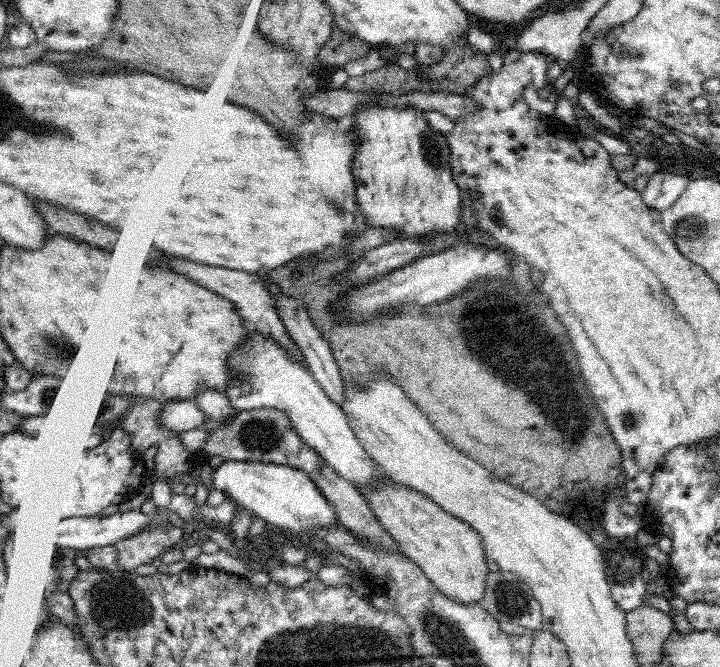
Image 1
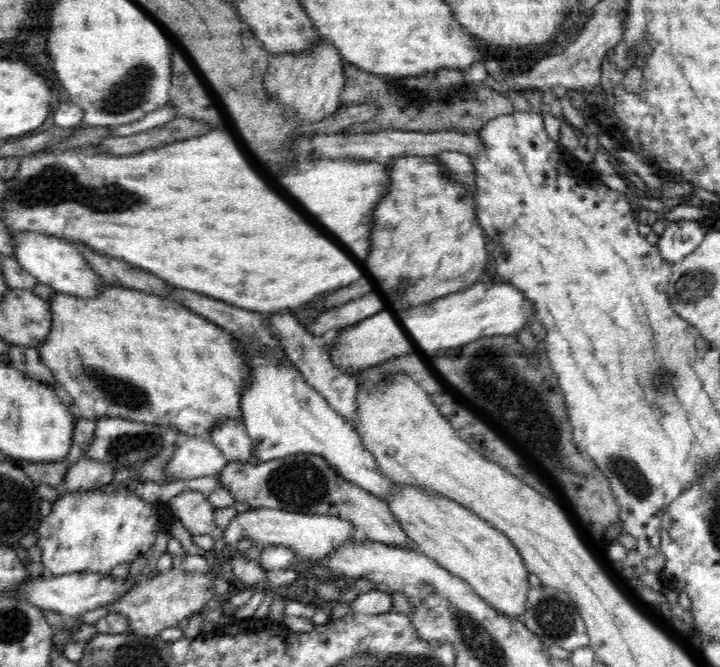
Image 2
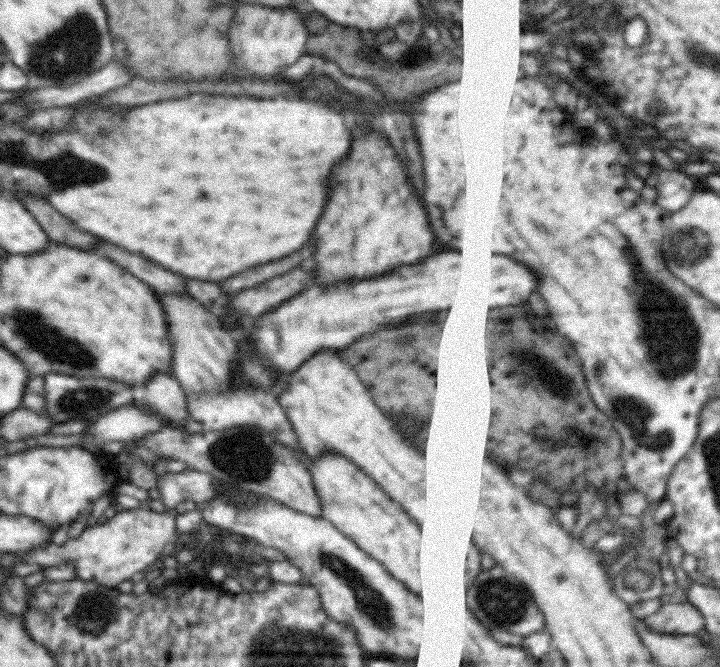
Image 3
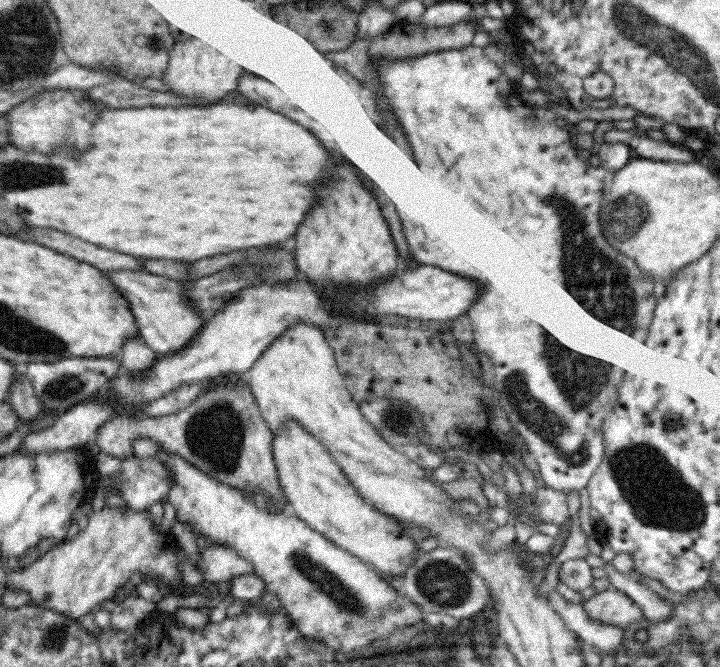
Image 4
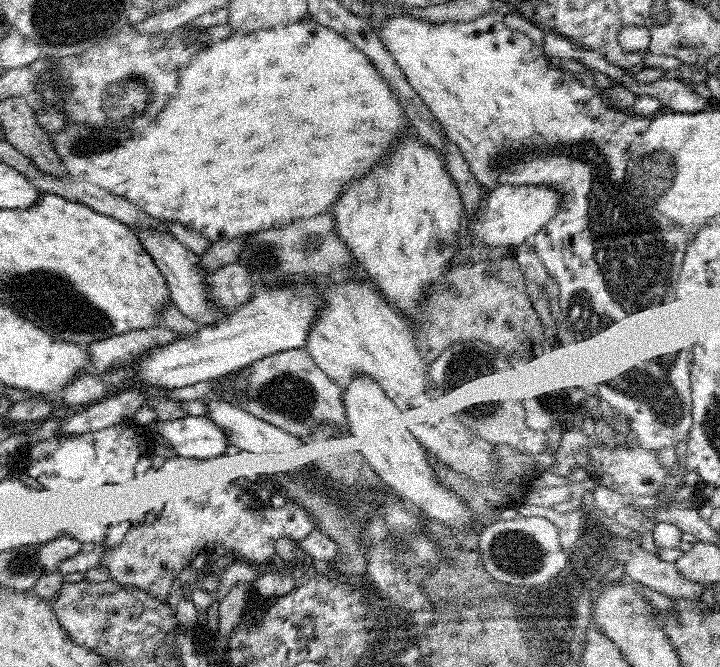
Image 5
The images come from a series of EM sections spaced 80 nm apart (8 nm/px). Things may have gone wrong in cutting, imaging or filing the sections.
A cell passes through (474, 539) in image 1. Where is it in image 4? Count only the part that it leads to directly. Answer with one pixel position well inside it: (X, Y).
(319, 493)

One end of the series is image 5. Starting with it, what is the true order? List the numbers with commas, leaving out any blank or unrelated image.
5, 4, 3, 2, 1

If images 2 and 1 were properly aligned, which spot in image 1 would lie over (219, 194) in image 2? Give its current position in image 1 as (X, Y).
(163, 144)

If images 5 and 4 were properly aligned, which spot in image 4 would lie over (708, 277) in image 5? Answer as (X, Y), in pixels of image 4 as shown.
(670, 341)

